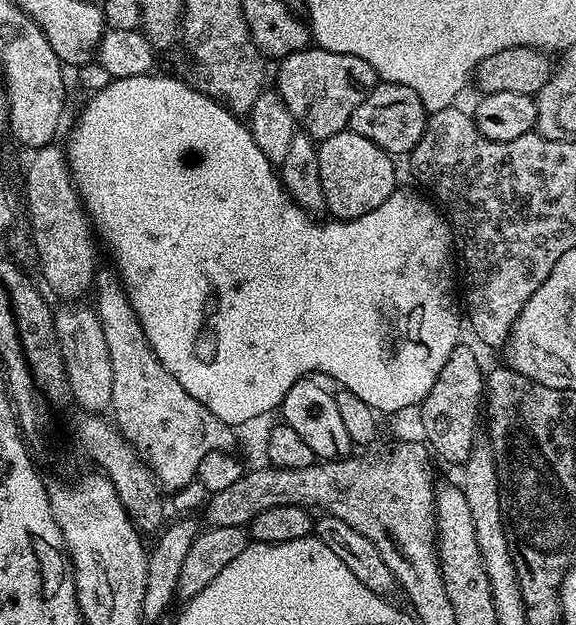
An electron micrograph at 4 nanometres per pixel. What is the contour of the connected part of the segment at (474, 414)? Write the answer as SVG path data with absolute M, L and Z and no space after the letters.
M466 343L456 345L445 359L445 367L437 375L437 383L429 387L422 405L418 406L419 421L423 424L422 436L436 454L439 453L455 467L469 459L477 434L481 429L481 406L485 401L485 369L479 366L479 357Z

